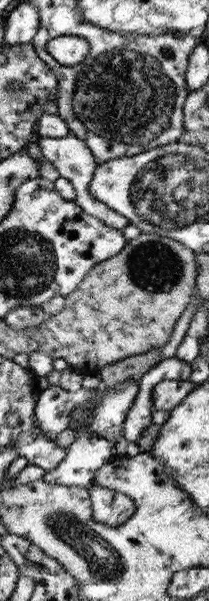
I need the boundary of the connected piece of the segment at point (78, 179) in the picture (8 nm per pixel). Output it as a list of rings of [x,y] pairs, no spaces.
[[[72,133],[63,138],[36,137],[36,140],[43,156],[55,165],[60,176],[69,179],[73,183],[74,189],[76,190],[74,200],[81,205],[87,213],[90,213],[91,216],[98,217],[99,220],[110,225],[111,228],[123,230],[130,224],[128,218],[125,218],[125,216],[115,212],[110,206],[99,202],[94,196],[91,196],[89,186],[91,179],[94,178],[94,172],[97,170],[99,162],[91,148],[86,144],[86,141]]]

